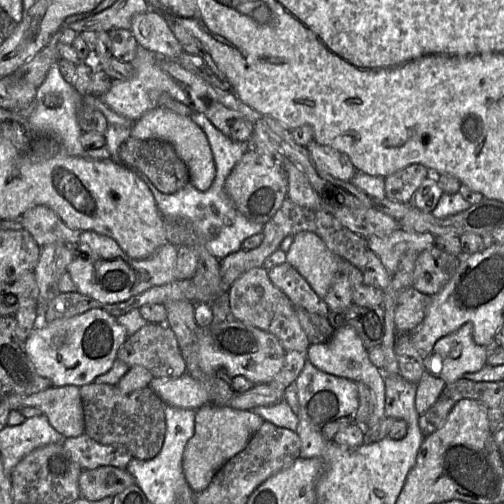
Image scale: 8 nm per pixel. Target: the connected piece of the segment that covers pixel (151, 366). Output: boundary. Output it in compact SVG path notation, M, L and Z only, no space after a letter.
M149 322L128 336L120 346L117 357L128 367L146 368L154 378L175 379L186 373L186 363L180 352L176 336L166 323Z

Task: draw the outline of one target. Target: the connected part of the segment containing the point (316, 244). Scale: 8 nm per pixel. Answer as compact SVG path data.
M301 231L293 236L286 252L286 263L291 264L324 299L333 279L339 273L339 256L332 253L323 240L313 232Z

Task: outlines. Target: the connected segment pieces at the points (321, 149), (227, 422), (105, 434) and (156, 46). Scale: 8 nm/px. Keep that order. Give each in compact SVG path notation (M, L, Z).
M312 141L306 146L313 161L321 170L330 175L349 181L357 173L357 169L349 157L340 151Z
M206 404L196 411L195 432L183 454L185 478L195 493L204 491L216 473L232 457L240 453L265 421L252 410Z
M92 382L79 387L79 391L87 436L103 445L122 446L138 460L152 459L161 451L166 434L166 404L149 385L124 394L117 385Z
M157 11L134 16L130 31L140 47L165 59L178 60L184 51L166 18Z

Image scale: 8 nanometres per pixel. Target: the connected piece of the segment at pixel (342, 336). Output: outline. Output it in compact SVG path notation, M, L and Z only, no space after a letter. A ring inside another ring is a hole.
M350 326L335 329L332 337L323 343L311 344L307 350L307 358L319 370L344 377L354 382L363 382L373 394L373 411L364 430L378 425L385 417L385 376L369 359L369 353L357 332Z

